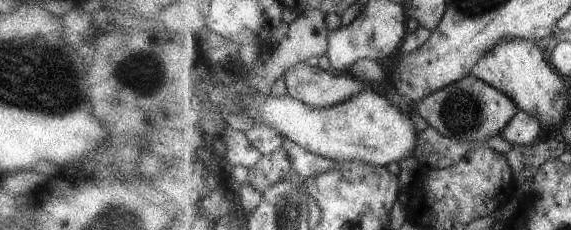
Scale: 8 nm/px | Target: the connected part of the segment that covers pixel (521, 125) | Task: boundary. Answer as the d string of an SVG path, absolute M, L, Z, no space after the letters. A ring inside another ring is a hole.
M520 111L509 126L503 130L501 138L507 142L527 146L535 144L543 134L543 122L537 116L531 116L529 112Z

